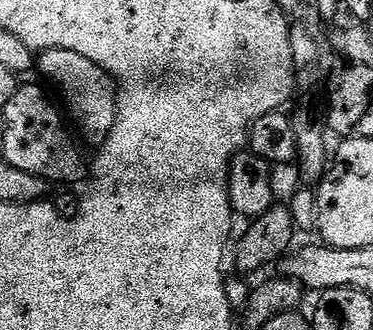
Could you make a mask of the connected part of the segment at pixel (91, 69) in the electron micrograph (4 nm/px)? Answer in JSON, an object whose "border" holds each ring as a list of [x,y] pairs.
{"border":[[[62,48],[41,50],[38,54],[38,70],[44,78],[49,78],[60,89],[64,102],[68,105],[67,113],[72,113],[71,121],[81,126],[97,140],[103,140],[114,128],[116,119],[116,88],[112,78],[94,60],[86,60],[86,56],[78,56],[78,52],[70,52]]]}

